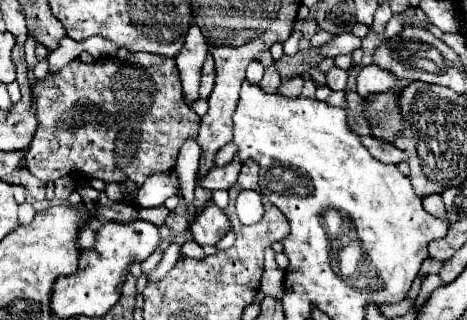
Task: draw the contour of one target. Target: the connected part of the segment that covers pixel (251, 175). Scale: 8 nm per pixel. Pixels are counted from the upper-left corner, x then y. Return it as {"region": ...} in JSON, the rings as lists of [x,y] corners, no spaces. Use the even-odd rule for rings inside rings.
{"region":[[[251,159],[245,161],[245,163],[243,163],[243,169],[241,169],[241,173],[239,173],[237,183],[235,183],[235,185],[231,187],[231,191],[229,191],[229,207],[235,207],[237,195],[239,195],[241,191],[245,191],[245,189],[257,191],[257,193],[261,195],[261,189],[259,189],[257,179],[259,179],[259,165],[257,165],[255,161],[251,161]]]}

